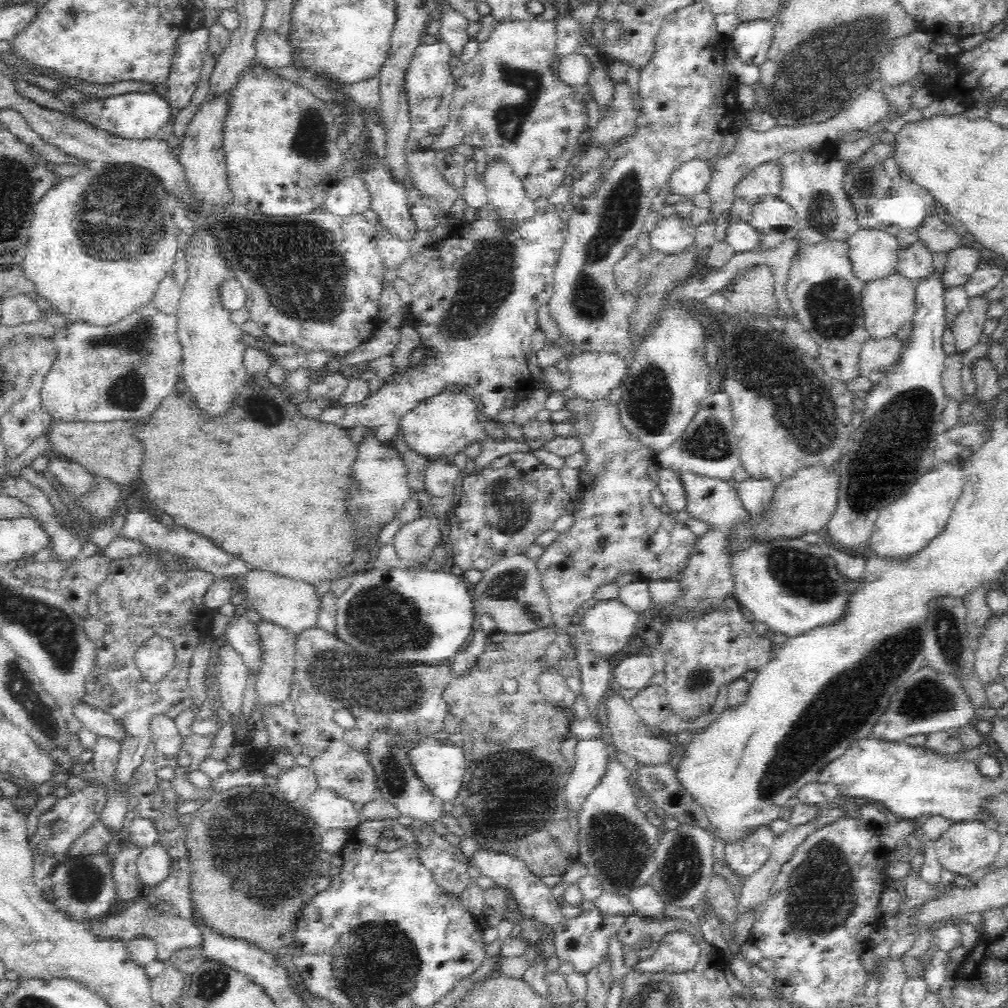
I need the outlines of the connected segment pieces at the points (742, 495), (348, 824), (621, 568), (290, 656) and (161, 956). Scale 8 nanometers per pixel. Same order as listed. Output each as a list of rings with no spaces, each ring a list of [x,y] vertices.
[[[748,475],[746,480],[733,484],[738,503],[750,515],[759,514],[772,500],[775,491],[775,483],[766,477]]]
[[[319,787],[303,803],[322,833],[330,829],[344,829],[352,833],[360,826],[360,812],[356,811],[354,803],[334,790]]]
[[[574,397],[571,400],[566,401],[564,409],[569,412],[576,413],[576,418],[571,421],[573,430],[572,435],[580,437],[580,441],[584,443],[582,446],[582,454],[586,454],[586,464],[579,468],[578,476],[580,482],[580,492],[584,495],[582,506],[578,506],[577,510],[573,514],[575,522],[573,528],[567,533],[560,535],[551,545],[545,548],[545,551],[535,561],[536,569],[542,578],[542,589],[545,591],[551,617],[553,620],[552,626],[557,630],[563,629],[568,623],[576,621],[580,612],[582,611],[582,604],[589,598],[593,598],[596,589],[601,588],[604,585],[608,585],[616,581],[617,578],[624,574],[630,574],[636,579],[641,580],[668,580],[671,579],[676,573],[680,573],[683,567],[687,564],[688,555],[694,550],[695,543],[697,542],[694,532],[688,528],[684,523],[676,522],[674,513],[663,514],[661,508],[656,508],[651,502],[651,492],[656,489],[659,480],[659,471],[662,469],[655,458],[655,453],[642,444],[642,441],[638,440],[619,419],[619,408],[616,403],[612,403],[608,398],[598,400],[596,402],[588,402],[580,397]]]
[[[260,620],[257,622],[256,627],[258,627],[258,633],[260,634],[265,651],[264,664],[262,664],[260,674],[257,677],[256,700],[257,706],[267,711],[268,708],[280,706],[290,696],[293,674],[297,669],[298,641],[288,630],[284,630],[271,622]]]
[[[144,896],[136,901],[122,906],[92,921],[87,922],[87,929],[90,934],[102,940],[121,940],[127,945],[132,938],[148,937],[154,941],[157,950],[157,959],[168,963],[172,956],[180,953],[186,948],[203,948],[202,930],[192,920],[180,917],[177,914],[159,912],[155,910],[154,904],[148,903]]]

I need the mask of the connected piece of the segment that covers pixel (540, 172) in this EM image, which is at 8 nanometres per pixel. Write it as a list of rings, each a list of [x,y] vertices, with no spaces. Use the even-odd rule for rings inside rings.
[[[531,19],[530,21],[521,20],[501,22],[494,28],[494,32],[488,36],[486,42],[480,43],[480,50],[478,54],[470,61],[465,64],[464,75],[457,80],[456,89],[454,92],[454,99],[451,104],[449,122],[445,126],[444,132],[437,136],[434,142],[428,146],[432,151],[446,150],[444,148],[451,148],[456,144],[469,144],[475,147],[480,147],[486,152],[486,157],[489,158],[500,158],[505,162],[509,163],[509,166],[514,170],[514,173],[524,183],[524,189],[528,193],[528,197],[535,201],[537,198],[547,198],[557,190],[557,186],[568,179],[567,167],[569,166],[571,159],[574,155],[574,150],[578,146],[582,146],[579,141],[579,136],[582,132],[588,130],[588,116],[586,113],[586,106],[583,104],[587,96],[585,90],[581,87],[570,88],[568,85],[562,83],[559,77],[556,77],[556,72],[552,70],[552,63],[554,62],[556,52],[556,32],[557,32],[557,20],[541,20]]]

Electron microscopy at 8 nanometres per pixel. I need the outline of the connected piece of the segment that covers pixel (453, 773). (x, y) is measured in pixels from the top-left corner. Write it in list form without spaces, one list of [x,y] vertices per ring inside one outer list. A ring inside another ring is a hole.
[[[424,738],[408,752],[408,758],[429,792],[442,803],[454,800],[460,793],[467,760],[460,748],[444,742],[444,738]]]

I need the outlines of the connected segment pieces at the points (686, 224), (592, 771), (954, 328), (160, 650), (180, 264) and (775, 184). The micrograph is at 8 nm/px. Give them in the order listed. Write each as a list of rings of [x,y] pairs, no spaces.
[[[676,213],[668,217],[660,217],[656,228],[648,234],[651,248],[664,255],[684,250],[696,242],[696,226],[689,220],[679,217]]]
[[[603,732],[593,739],[579,740],[576,744],[575,765],[565,784],[568,810],[580,810],[586,798],[602,782],[611,758],[608,739],[608,734]]]
[[[985,296],[970,299],[968,307],[951,322],[950,329],[954,336],[954,350],[958,355],[966,353],[983,339],[984,325],[988,320],[986,311],[989,302]]]
[[[154,636],[137,651],[135,661],[147,681],[158,683],[164,681],[168,672],[172,672],[175,658],[173,640]]]
[[[181,243],[181,248],[177,254],[174,266],[172,266],[172,268],[164,275],[164,278],[158,283],[158,286],[153,294],[154,296],[152,302],[154,302],[154,305],[158,307],[158,310],[168,314],[176,314],[179,306],[182,287],[187,279],[185,256],[182,247],[183,245]]]
[[[776,162],[760,164],[735,186],[736,199],[754,206],[763,196],[777,197],[781,189],[780,176],[782,173]]]

